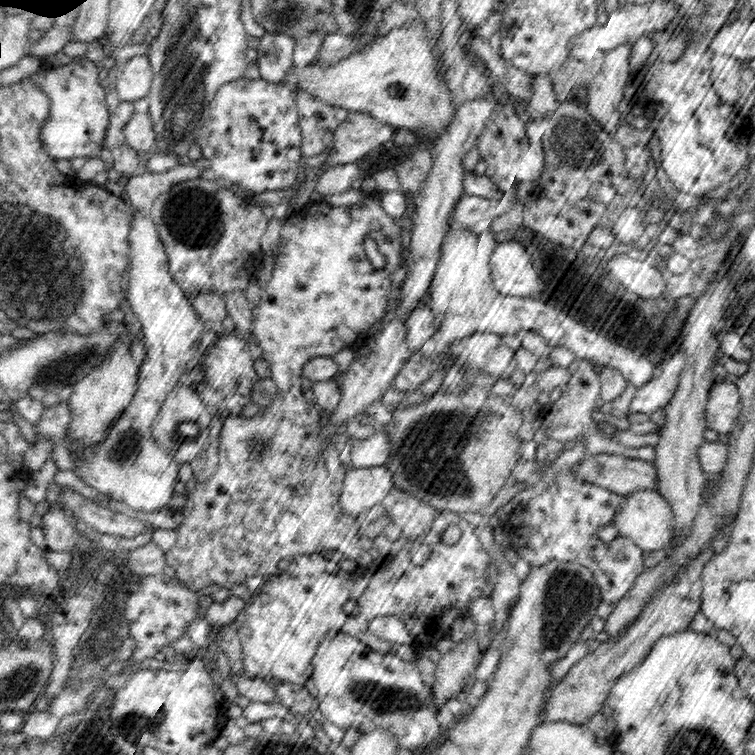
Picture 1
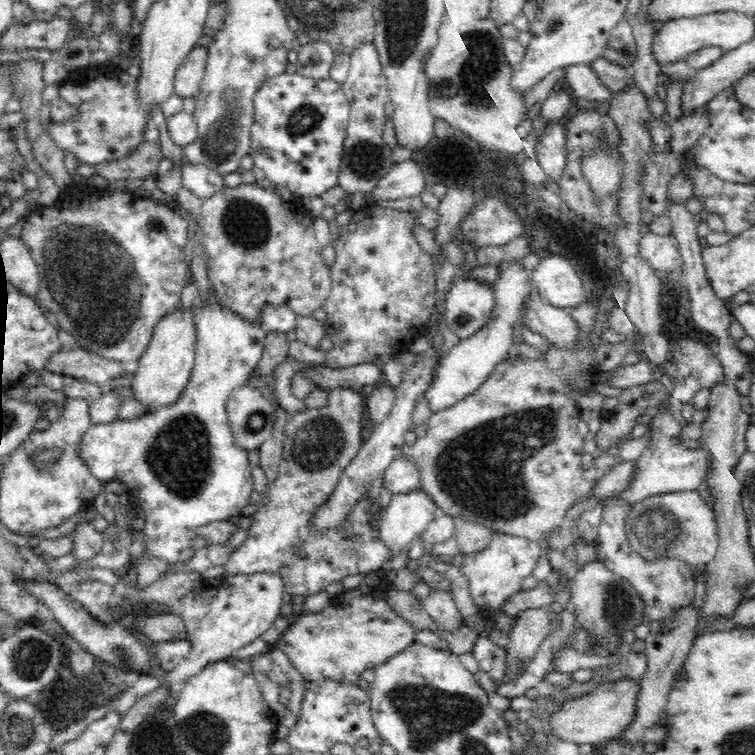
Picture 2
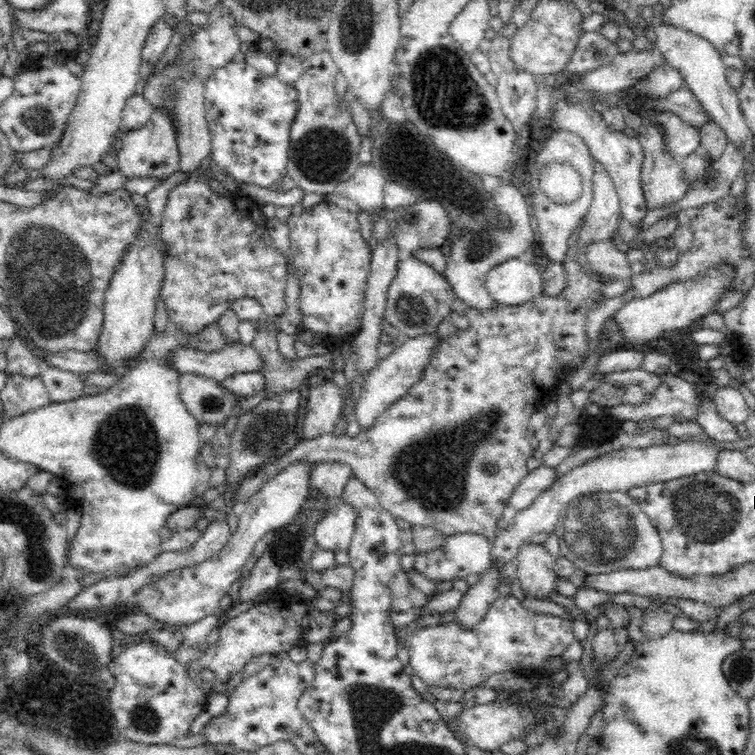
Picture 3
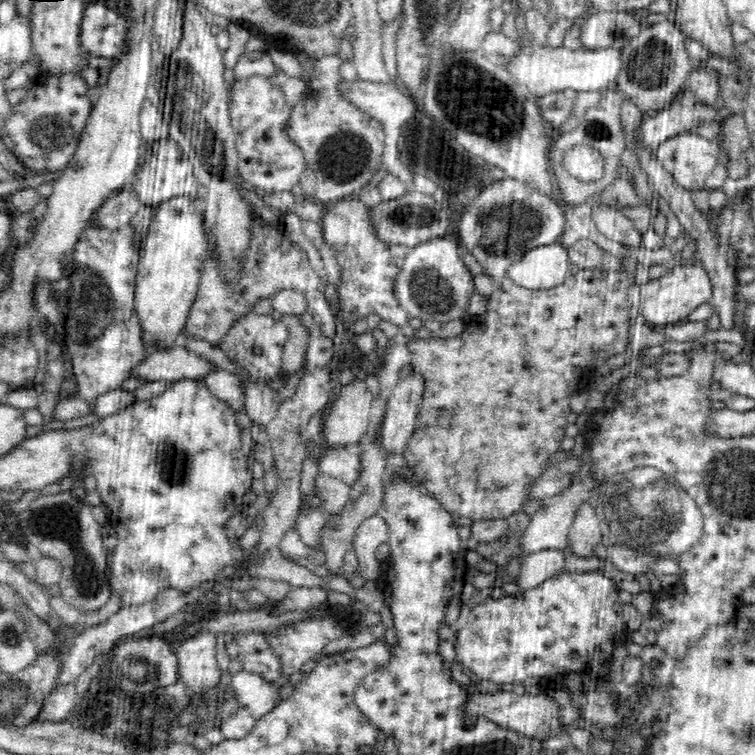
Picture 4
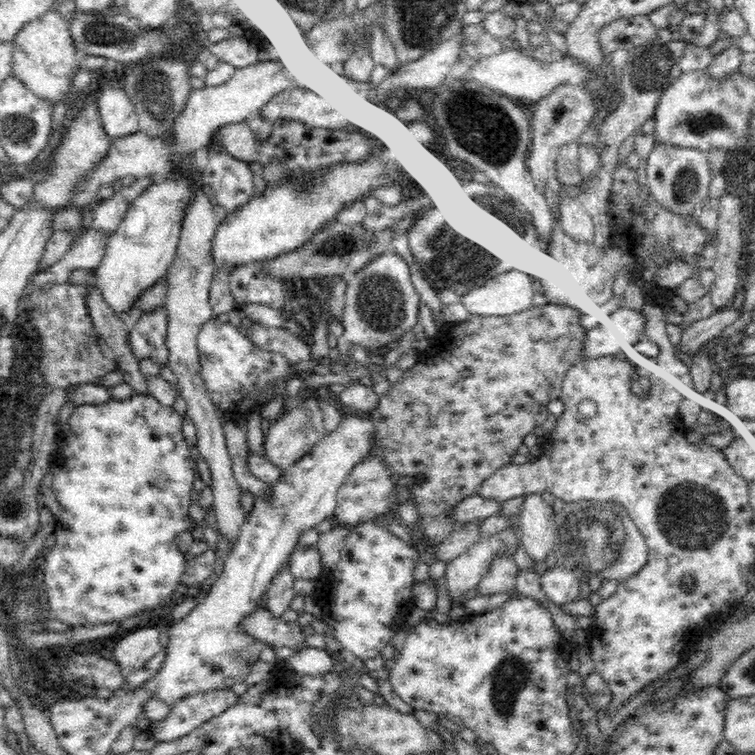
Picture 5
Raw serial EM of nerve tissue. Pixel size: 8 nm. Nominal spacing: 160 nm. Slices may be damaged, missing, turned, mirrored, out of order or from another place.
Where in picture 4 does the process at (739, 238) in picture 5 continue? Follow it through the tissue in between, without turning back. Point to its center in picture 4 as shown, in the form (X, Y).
(736, 139)

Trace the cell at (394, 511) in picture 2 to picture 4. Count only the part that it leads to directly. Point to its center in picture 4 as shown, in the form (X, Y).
(372, 532)

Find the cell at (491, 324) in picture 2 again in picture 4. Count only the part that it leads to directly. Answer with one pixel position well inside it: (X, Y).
(403, 407)

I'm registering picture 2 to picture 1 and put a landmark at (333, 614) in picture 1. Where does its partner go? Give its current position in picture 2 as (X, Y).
(387, 629)

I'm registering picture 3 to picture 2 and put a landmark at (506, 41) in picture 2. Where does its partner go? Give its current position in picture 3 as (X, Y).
(474, 56)

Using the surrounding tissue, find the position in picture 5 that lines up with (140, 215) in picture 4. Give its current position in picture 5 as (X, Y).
(104, 219)

